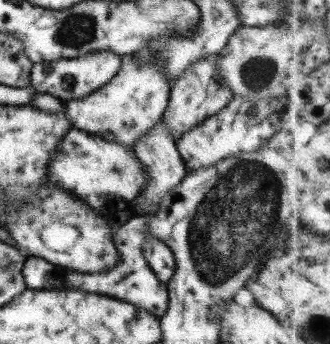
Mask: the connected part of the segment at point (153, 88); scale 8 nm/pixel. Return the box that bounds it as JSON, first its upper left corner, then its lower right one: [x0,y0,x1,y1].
[62,56,170,148]

